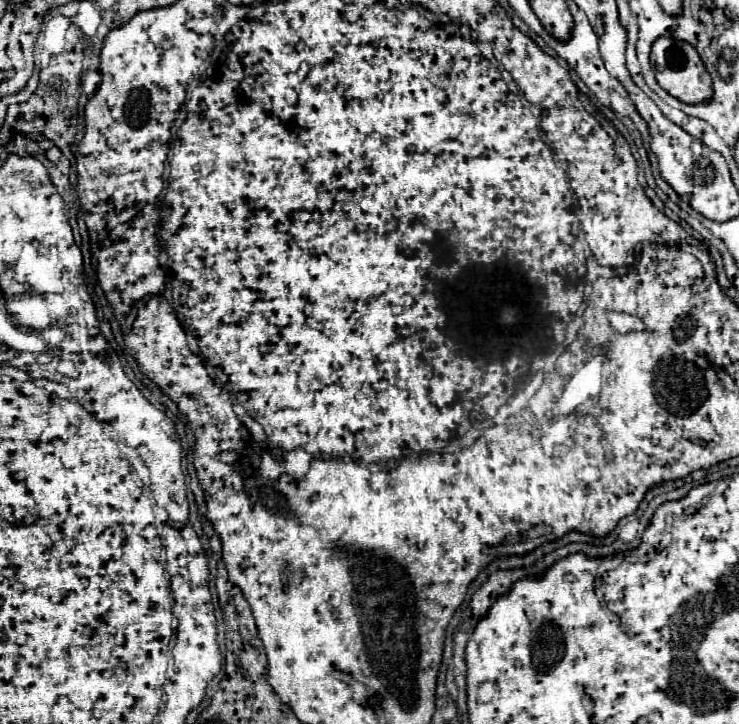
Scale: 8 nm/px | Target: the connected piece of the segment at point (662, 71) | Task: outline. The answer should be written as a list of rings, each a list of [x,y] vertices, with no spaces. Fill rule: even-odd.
[[[659,38],[651,50],[651,64],[655,68],[655,78],[659,86],[667,90],[673,98],[685,104],[709,102],[709,98],[713,98],[713,80],[709,78],[709,72],[705,70],[697,50],[691,44],[673,38]]]

